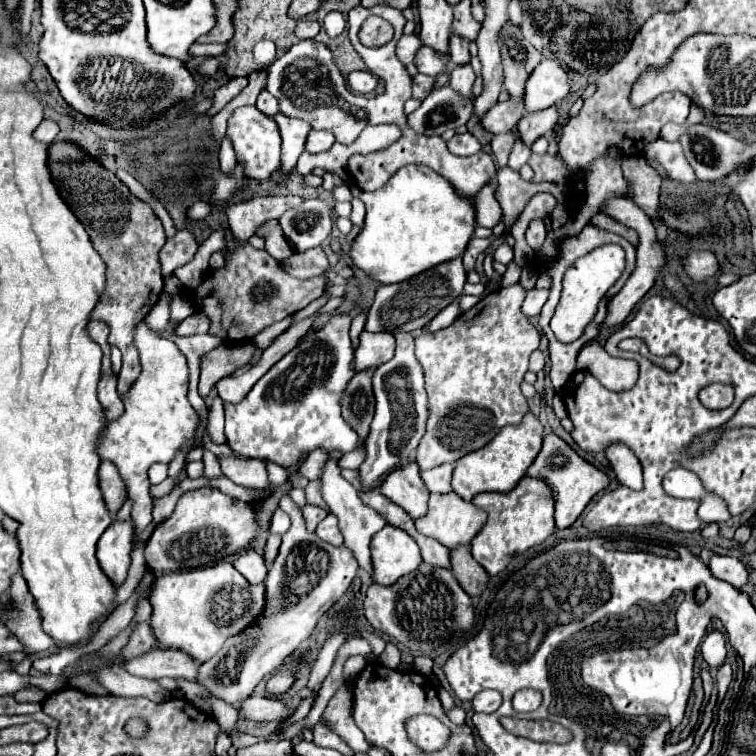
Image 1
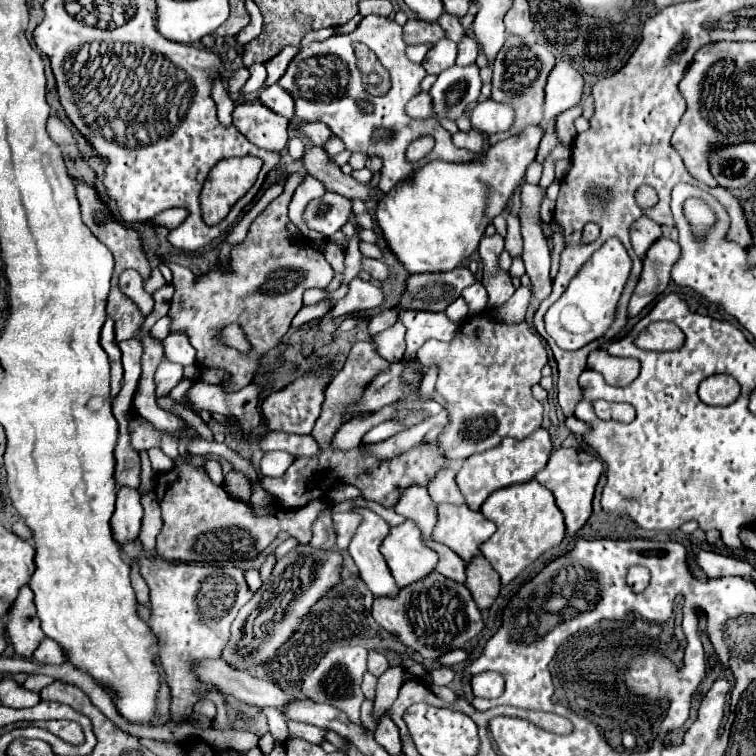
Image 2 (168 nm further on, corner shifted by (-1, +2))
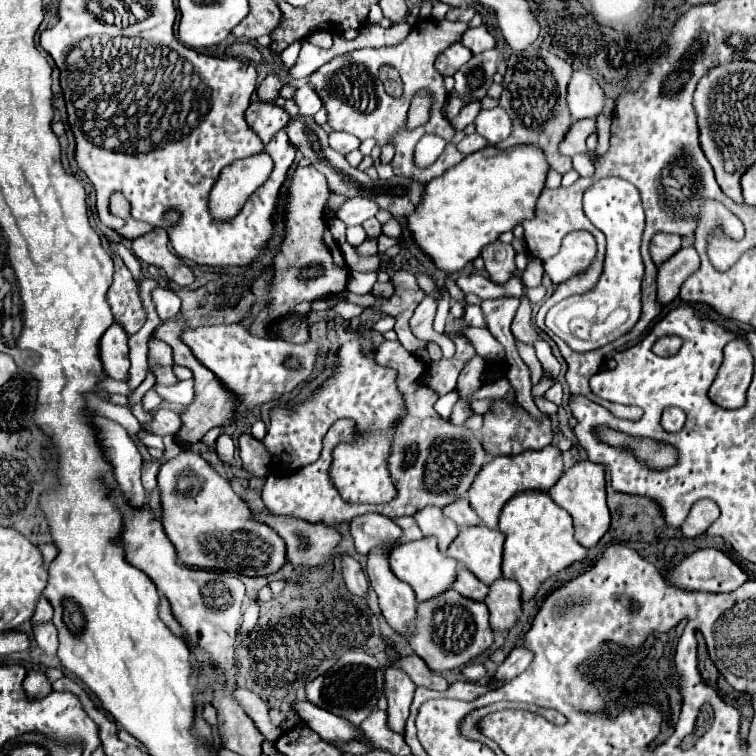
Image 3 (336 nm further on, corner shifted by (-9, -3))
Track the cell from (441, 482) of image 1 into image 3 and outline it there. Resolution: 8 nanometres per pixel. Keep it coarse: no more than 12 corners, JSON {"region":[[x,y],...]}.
{"region":[[465,499],[445,505],[445,517],[459,527],[481,523]]}

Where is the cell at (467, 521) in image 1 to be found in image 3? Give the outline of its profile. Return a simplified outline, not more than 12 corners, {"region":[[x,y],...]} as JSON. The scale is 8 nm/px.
{"region":[[473,525],[459,529],[447,557],[491,585],[501,577],[505,535]]}

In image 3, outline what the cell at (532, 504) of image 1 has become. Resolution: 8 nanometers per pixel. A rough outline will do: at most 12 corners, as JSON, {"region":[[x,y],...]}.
{"region":[[545,491],[501,509],[503,577],[529,601],[587,555]]}

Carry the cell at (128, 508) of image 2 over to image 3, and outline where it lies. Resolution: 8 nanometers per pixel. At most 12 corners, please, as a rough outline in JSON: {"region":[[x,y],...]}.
{"region":[[95,415],[127,505],[145,507],[141,453],[121,425]]}

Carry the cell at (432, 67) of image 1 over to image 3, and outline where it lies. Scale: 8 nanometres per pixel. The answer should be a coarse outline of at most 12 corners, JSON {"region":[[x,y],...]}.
{"region":[[453,43],[435,61],[441,75],[453,75],[471,59],[471,51]]}

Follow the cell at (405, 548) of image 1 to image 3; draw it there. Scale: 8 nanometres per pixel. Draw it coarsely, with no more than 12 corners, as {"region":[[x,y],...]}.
{"region":[[435,537],[395,545],[389,565],[417,601],[447,591],[459,563]]}

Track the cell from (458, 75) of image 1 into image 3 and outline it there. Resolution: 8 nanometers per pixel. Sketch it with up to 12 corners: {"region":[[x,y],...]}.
{"region":[[485,25],[469,27],[463,43],[473,55],[495,47]]}

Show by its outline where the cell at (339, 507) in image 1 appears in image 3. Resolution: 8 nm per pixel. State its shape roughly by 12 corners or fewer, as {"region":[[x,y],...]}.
{"region":[[391,545],[367,555],[367,577],[387,623],[413,631],[417,599],[389,567]]}

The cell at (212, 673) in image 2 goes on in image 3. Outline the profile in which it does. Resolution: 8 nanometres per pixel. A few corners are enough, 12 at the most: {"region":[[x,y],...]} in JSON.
{"region":[[309,701],[291,709],[325,741],[353,741],[359,729]]}

